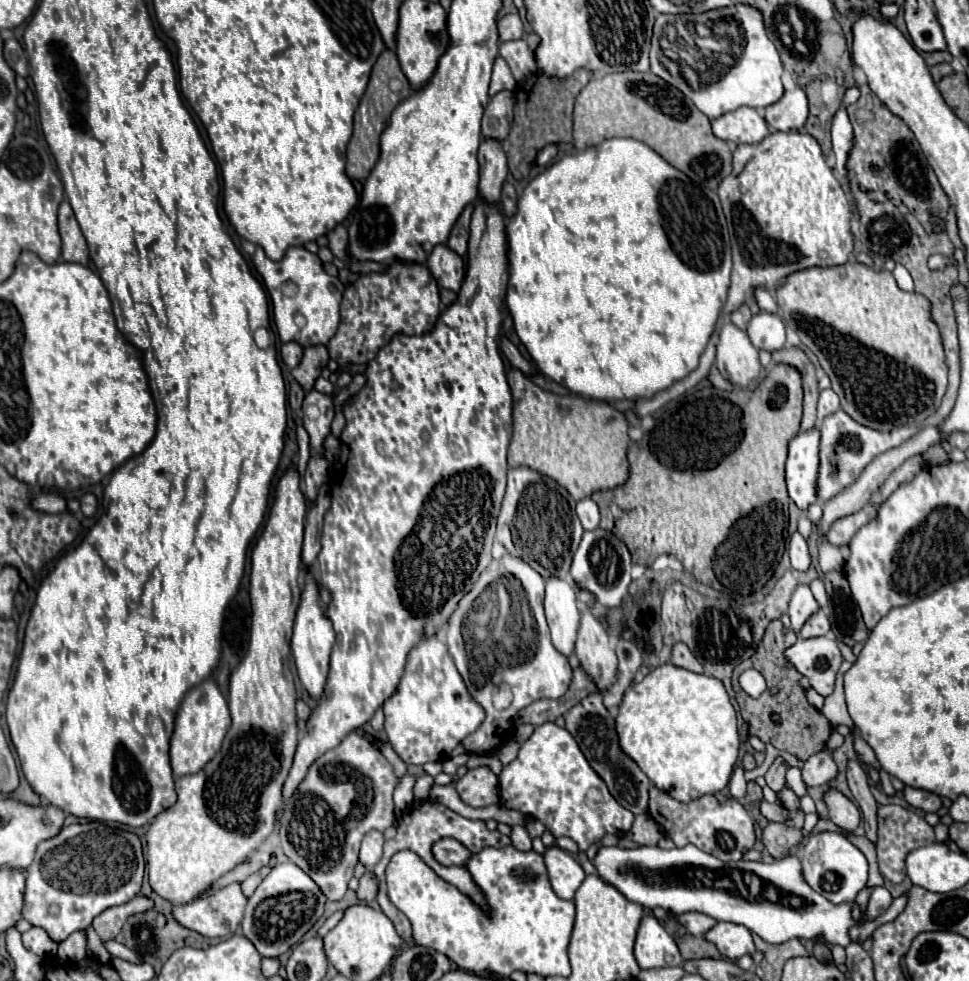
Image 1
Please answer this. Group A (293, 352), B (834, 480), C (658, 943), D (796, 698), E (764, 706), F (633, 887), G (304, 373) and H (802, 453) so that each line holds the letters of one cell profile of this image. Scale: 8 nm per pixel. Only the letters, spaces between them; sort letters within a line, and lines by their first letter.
A
B
C
D E
F
G
H

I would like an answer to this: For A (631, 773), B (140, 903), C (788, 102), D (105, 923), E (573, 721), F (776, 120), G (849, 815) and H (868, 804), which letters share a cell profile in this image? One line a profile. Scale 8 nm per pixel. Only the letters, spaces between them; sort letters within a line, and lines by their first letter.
A E
B D
C F
G
H

